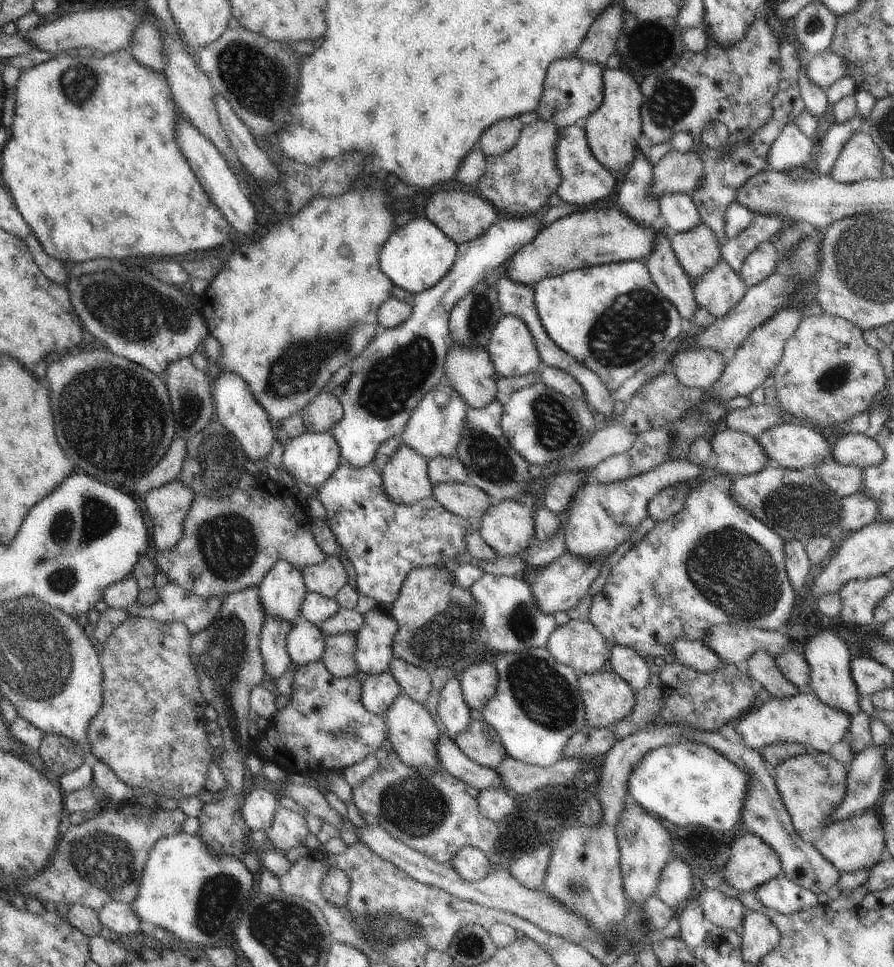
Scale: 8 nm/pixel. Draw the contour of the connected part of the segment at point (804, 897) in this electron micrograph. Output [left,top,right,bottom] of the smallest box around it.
[755,874,819,915]

